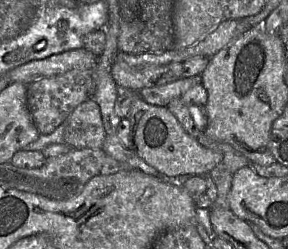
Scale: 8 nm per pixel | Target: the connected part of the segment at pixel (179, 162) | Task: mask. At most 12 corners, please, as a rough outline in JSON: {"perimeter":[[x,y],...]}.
{"perimeter":[[136,95],[132,150],[168,177],[208,175],[223,159],[167,106]]}

